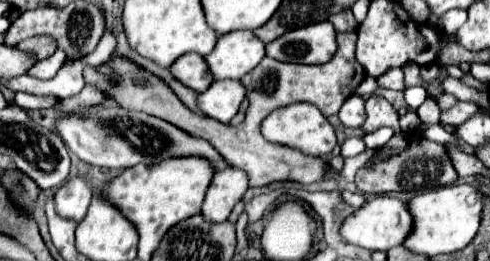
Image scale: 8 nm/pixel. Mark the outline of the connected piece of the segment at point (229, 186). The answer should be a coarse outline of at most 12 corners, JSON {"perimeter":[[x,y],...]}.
{"perimeter":[[235,167],[215,173],[201,209],[205,221],[227,221],[249,187]]}

